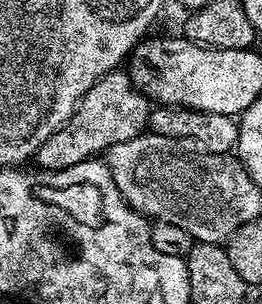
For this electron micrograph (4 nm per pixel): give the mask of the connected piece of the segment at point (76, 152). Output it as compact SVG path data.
M113 72L99 78L86 92L71 118L64 127L54 132L39 148L36 149L34 162L44 172L65 170L87 162L96 153L107 151L108 147L134 140L139 134L145 133L150 113L149 99L145 98L132 84L132 79L124 72Z

